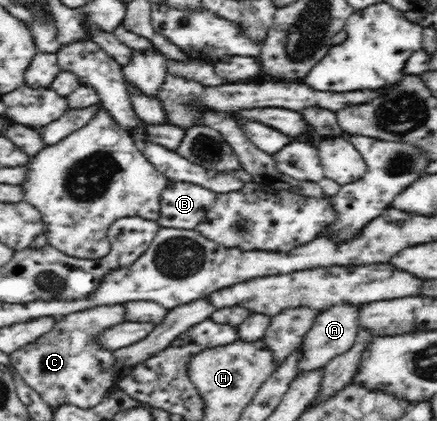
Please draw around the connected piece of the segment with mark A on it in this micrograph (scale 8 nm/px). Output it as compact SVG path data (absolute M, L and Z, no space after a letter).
M345 302L334 305L316 316L312 327L306 332L301 343L302 355L298 362L298 374L323 368L336 355L346 353L354 345L359 331L357 326L359 324L359 309L360 306Z

